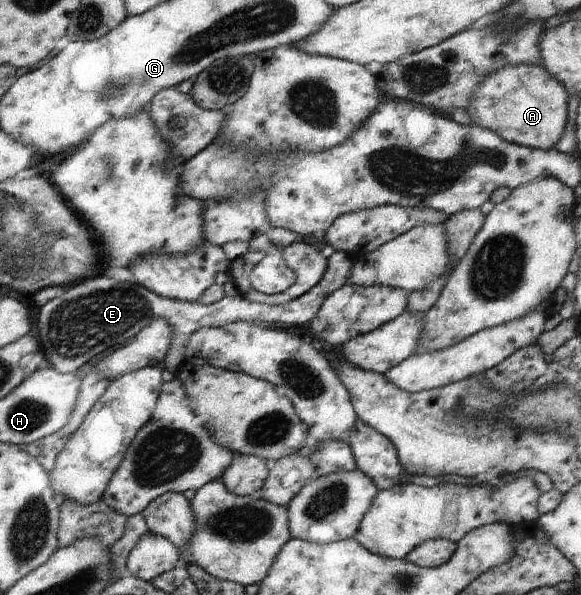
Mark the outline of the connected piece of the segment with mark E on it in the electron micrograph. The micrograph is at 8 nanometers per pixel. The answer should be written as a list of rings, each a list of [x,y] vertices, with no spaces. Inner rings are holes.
[[[336,251],[327,257],[326,272],[318,284],[293,301],[273,307],[262,303],[251,303],[240,294],[224,297],[211,305],[201,305],[198,302],[191,303],[161,297],[146,287],[130,281],[92,278],[70,286],[66,294],[39,307],[37,323],[39,343],[52,367],[58,372],[74,373],[82,364],[86,364],[100,352],[124,344],[126,340],[134,338],[151,320],[162,317],[169,322],[173,332],[171,348],[162,367],[174,373],[180,370],[179,367],[184,363],[185,344],[189,336],[199,328],[221,327],[236,321],[252,323],[256,320],[260,320],[265,326],[273,324],[302,326],[316,316],[325,298],[331,292],[345,284],[350,271],[354,271],[353,259],[345,252]]]

